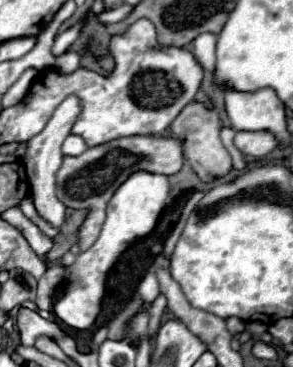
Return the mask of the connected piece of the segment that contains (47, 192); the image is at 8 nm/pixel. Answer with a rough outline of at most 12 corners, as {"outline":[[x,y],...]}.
{"outline":[[77,96],[55,110],[45,130],[27,142],[35,208],[53,226],[65,220],[55,196],[61,144],[79,114]]}

